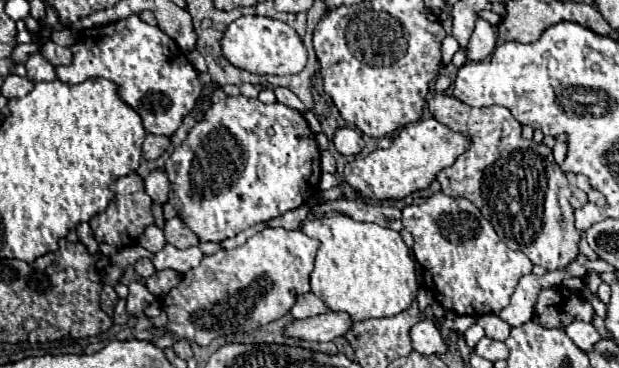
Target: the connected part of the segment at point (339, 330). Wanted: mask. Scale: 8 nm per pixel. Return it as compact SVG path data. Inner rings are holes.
M327 311L309 319L293 319L283 327L285 337L295 337L303 341L333 341L335 337L345 335L349 329L349 315Z

